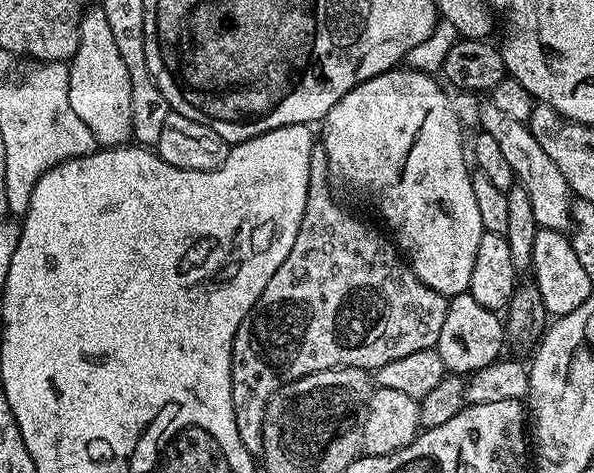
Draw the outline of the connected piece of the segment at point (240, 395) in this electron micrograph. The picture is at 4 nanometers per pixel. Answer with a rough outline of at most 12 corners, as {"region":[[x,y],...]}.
{"region":[[309,157],[297,241],[233,341],[263,453],[284,383],[432,349],[448,296]]}

